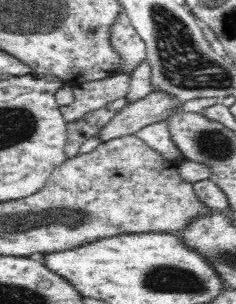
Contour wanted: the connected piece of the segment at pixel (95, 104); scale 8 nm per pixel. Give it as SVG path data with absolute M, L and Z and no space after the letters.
M117 75L105 81L93 81L88 84L74 86L75 101L71 105L61 106L59 112L66 122L75 122L87 113L97 111L126 97L129 91L130 77Z

